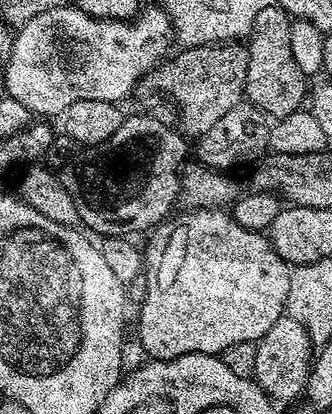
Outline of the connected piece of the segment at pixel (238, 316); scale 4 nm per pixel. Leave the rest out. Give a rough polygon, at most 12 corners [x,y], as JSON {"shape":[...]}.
{"shape":[[224,209],[162,221],[136,337],[219,356],[285,314],[291,267]]}

